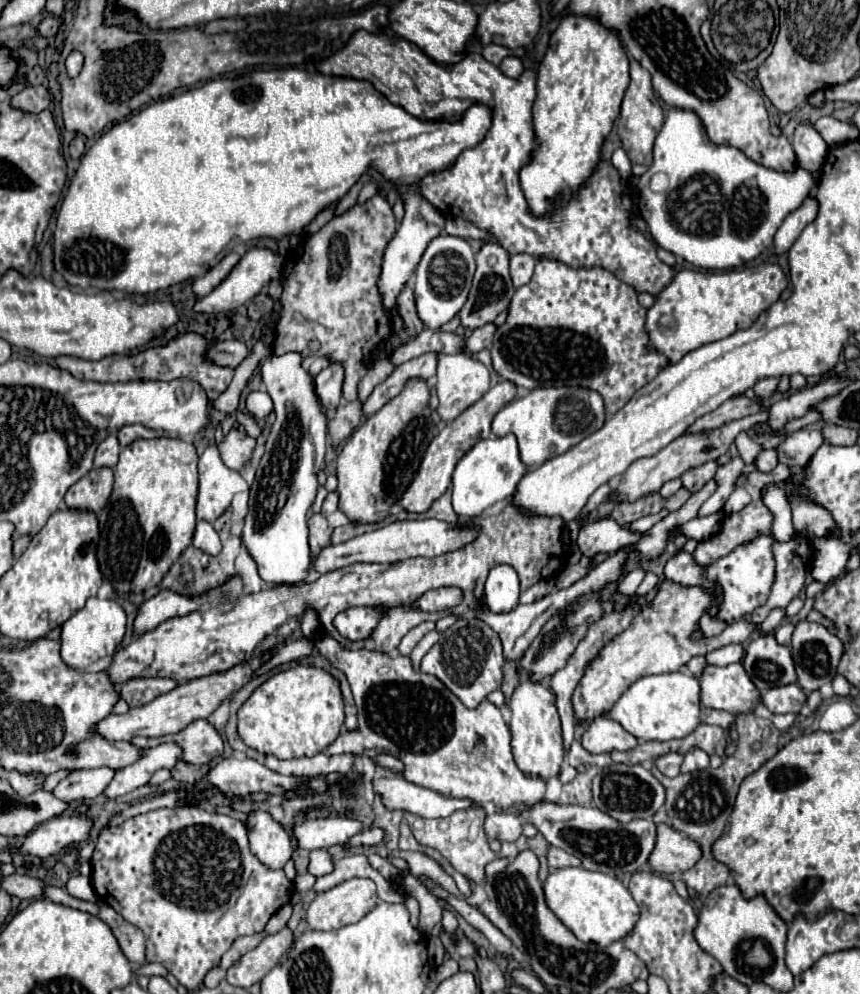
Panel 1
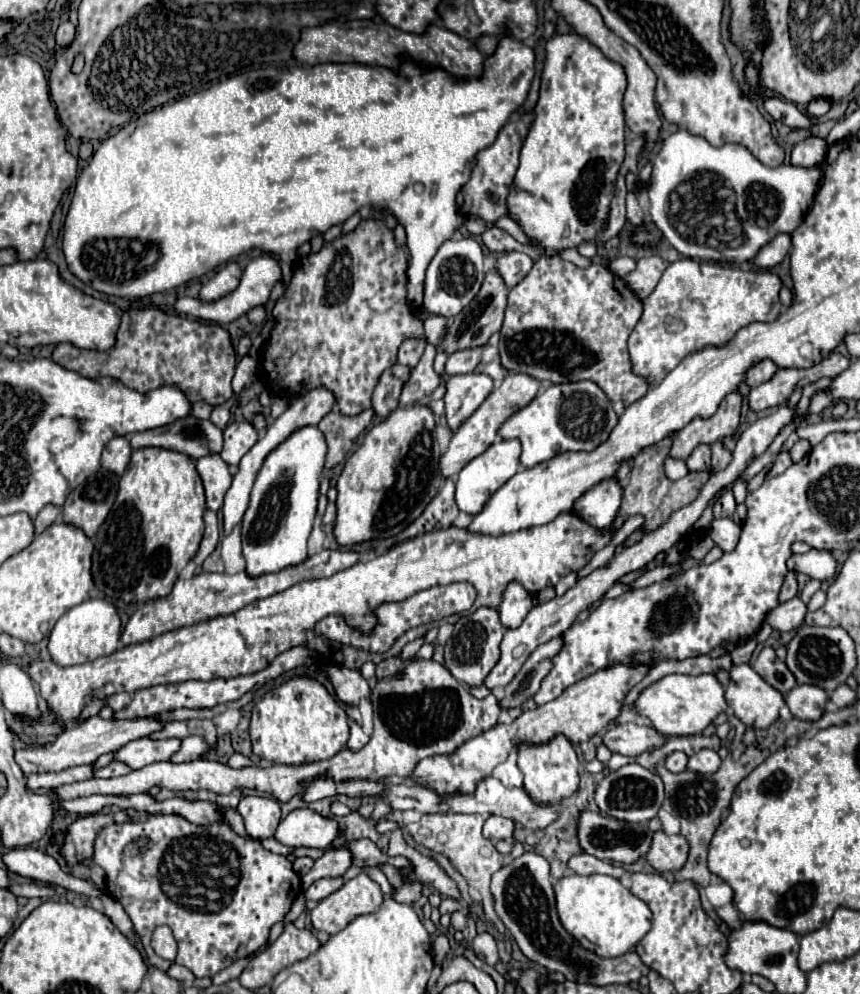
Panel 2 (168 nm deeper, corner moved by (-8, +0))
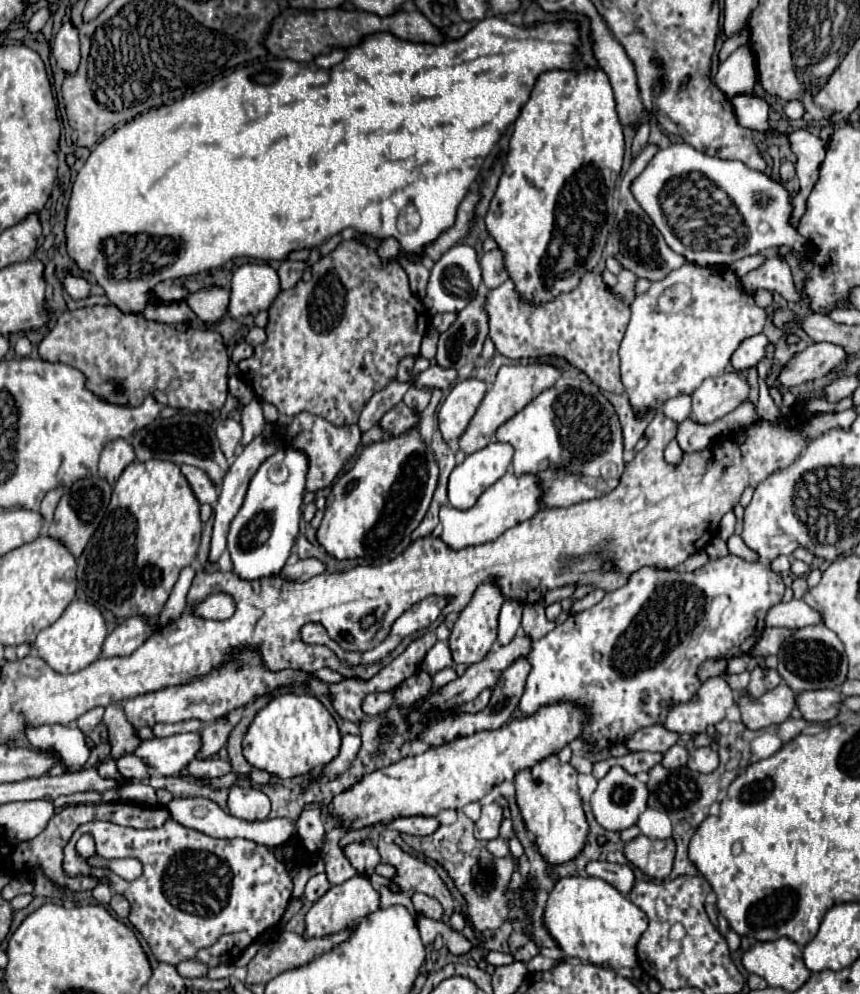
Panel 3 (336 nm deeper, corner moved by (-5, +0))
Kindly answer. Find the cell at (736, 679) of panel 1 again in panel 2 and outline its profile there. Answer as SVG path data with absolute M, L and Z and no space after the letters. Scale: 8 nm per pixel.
M747 663L733 665L729 669L729 683L725 685L725 701L735 711L735 717L739 717L745 725L755 729L769 727L779 717L779 709L785 705L783 695L777 689L773 689L769 683L765 683L757 675L757 671L753 671L753 667Z

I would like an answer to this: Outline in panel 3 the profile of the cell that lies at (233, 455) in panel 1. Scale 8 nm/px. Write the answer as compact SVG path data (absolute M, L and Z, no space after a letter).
M220 419L216 425L216 437L226 457L232 457L242 439L242 425L236 419Z

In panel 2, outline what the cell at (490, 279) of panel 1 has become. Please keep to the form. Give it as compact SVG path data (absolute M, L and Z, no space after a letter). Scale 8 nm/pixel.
M497 269L487 271L485 281L483 281L481 291L477 293L477 297L453 319L447 337L441 341L443 351L445 353L455 353L455 351L461 351L465 347L485 345L489 341L489 337L495 331L499 331L501 325L503 325L503 315L505 315L505 307L507 307L507 295L509 295L509 289L505 287L505 281L497 273Z

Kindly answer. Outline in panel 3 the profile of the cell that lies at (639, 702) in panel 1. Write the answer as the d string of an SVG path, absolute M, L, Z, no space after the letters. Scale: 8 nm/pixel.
M712 677L696 691L688 703L672 705L664 727L676 733L696 735L726 717L726 709L734 705L734 691L724 677Z

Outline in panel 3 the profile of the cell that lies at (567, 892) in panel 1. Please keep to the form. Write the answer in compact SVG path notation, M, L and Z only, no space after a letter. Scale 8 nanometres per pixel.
M564 877L564 879L560 879L548 895L548 901L544 907L544 923L546 923L546 929L550 931L550 937L554 939L554 943L566 957L578 957L578 959L590 961L594 965L608 965L610 969L638 967L636 943L648 927L646 915L628 897L624 897L610 883L596 879L596 877Z

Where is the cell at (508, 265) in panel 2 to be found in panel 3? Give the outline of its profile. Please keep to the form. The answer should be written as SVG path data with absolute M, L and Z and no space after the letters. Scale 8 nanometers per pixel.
M498 249L484 253L484 257L480 259L480 269L482 269L482 281L488 289L494 289L508 279L508 273L502 261L502 251Z

